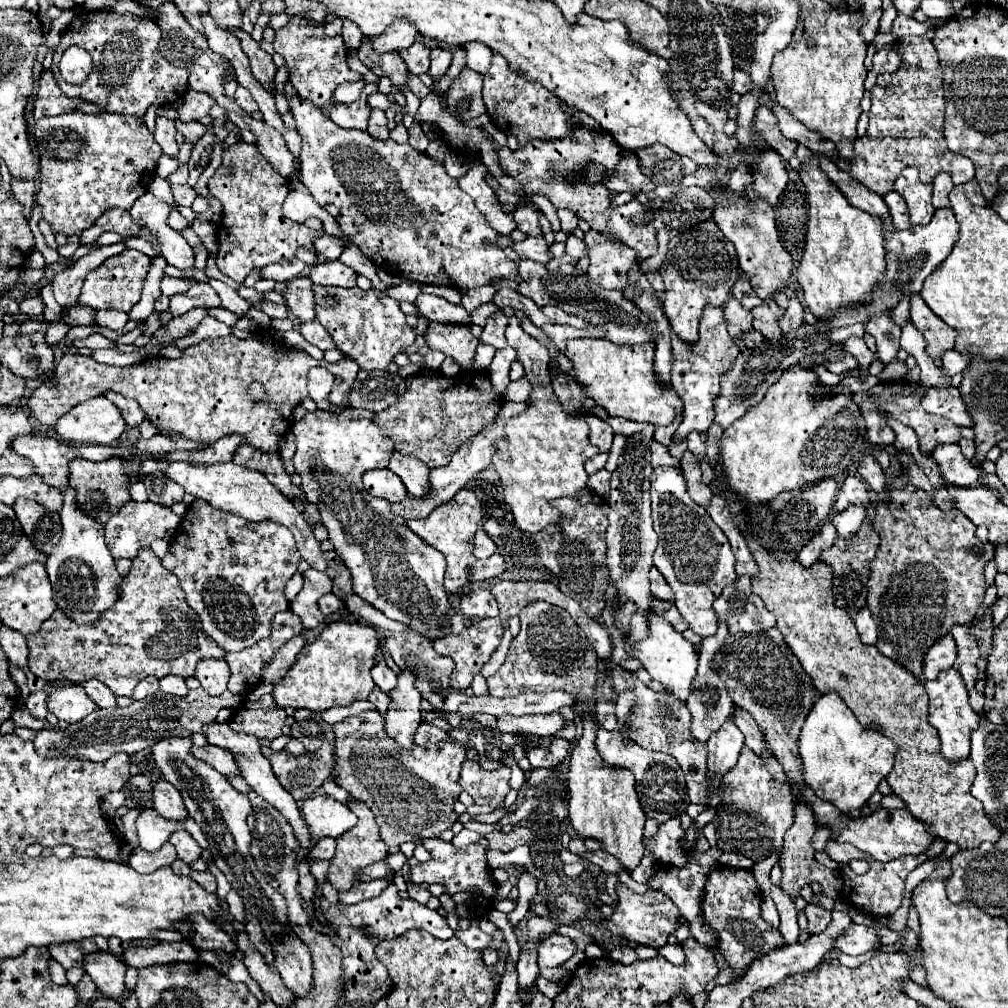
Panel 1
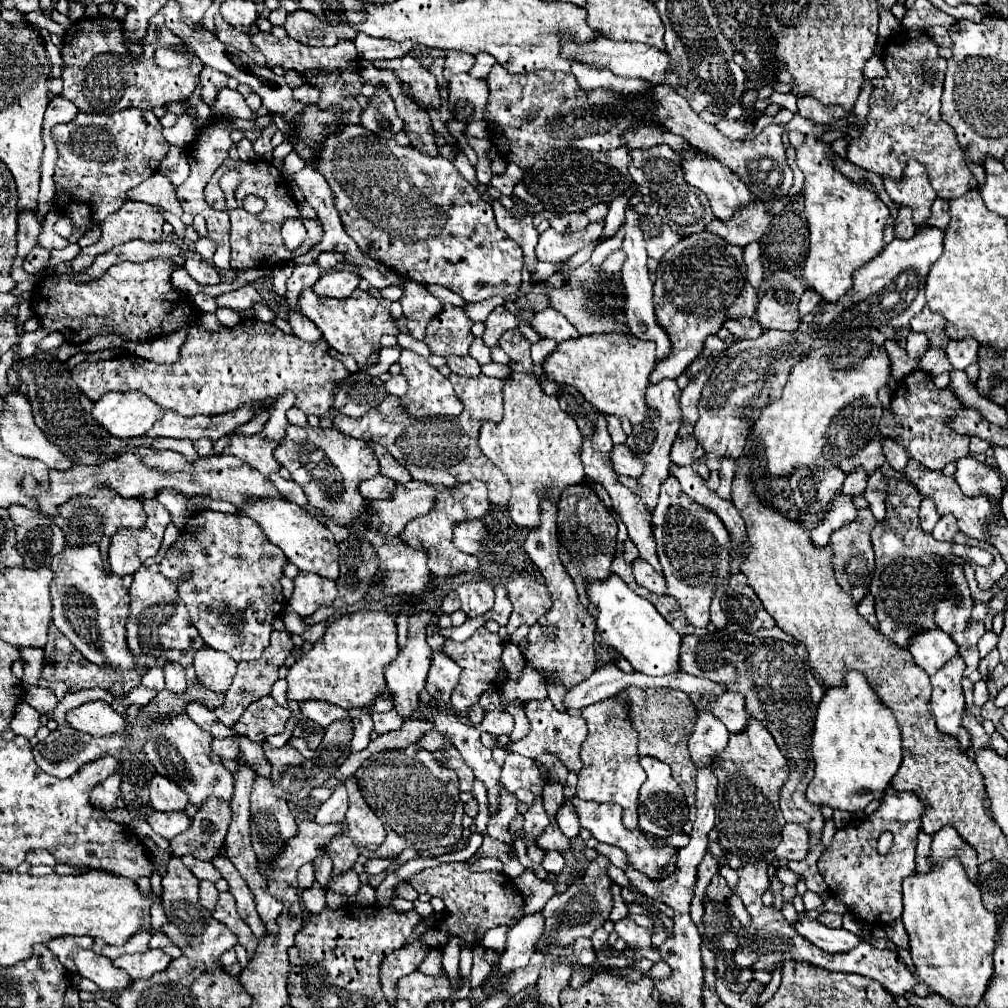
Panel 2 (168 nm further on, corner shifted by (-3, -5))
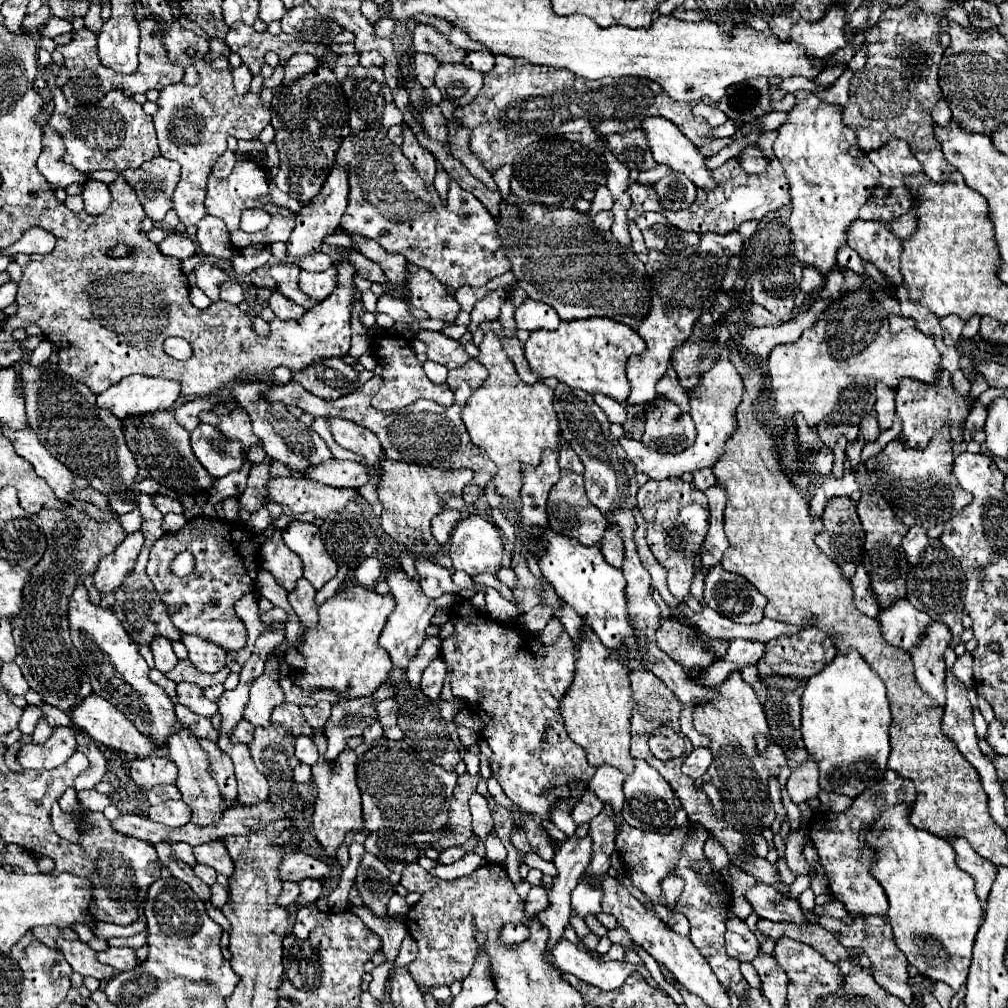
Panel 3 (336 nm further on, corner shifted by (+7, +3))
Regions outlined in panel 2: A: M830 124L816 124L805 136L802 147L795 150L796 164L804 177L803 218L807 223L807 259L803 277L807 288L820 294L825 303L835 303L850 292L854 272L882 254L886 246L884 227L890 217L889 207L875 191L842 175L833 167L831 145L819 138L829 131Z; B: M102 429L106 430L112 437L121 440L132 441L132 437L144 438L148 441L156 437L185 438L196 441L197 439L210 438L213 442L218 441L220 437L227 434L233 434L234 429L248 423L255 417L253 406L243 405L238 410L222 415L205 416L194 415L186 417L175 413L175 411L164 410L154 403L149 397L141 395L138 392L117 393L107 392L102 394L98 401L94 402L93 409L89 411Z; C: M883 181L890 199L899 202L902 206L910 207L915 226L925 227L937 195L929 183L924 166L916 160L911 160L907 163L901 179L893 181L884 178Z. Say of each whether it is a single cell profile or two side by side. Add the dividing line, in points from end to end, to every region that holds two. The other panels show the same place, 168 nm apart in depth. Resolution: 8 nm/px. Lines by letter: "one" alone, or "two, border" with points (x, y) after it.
A: one
B: two, border (164, 410), (161, 416), (144, 434), (144, 437)
C: one

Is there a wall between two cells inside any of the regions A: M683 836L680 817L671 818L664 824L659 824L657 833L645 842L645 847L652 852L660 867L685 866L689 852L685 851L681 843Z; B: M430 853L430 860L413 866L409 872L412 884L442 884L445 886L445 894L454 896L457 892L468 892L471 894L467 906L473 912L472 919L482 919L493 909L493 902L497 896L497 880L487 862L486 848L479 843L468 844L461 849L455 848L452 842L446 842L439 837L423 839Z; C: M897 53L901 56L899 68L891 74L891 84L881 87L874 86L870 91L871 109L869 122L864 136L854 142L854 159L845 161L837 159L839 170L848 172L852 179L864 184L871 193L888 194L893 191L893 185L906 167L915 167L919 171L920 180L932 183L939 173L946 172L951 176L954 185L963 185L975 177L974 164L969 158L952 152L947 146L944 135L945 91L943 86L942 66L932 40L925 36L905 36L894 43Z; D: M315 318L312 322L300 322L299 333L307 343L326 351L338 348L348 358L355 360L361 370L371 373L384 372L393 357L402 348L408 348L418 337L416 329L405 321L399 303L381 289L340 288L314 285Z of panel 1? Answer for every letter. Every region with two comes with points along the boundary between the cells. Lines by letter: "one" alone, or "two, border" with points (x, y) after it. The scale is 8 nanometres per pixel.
A: one
B: one
C: one
D: two, border (316, 318), (327, 332), (336, 346)

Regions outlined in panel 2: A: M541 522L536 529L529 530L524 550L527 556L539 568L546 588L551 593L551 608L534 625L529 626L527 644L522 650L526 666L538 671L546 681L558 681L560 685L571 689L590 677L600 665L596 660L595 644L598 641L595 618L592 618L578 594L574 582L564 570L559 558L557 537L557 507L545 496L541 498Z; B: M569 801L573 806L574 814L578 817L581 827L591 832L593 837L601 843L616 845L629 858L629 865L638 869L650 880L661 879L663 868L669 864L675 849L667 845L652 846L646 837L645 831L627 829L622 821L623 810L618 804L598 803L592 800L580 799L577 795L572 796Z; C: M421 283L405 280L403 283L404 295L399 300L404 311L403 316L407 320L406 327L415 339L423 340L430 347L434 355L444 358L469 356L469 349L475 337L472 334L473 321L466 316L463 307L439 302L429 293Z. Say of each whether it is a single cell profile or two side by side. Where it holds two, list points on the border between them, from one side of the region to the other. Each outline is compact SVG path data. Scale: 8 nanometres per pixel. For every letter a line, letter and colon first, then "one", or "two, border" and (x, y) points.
A: one
B: one
C: two, border (443, 303), (441, 311), (425, 327), (423, 340)

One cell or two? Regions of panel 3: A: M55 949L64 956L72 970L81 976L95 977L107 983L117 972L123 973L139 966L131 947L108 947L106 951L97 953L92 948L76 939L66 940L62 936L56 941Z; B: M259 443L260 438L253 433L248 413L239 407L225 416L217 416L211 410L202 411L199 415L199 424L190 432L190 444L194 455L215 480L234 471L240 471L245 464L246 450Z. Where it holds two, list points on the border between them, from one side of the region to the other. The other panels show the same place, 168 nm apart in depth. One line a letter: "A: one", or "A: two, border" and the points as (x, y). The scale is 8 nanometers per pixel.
A: two, border (97, 953), (96, 957), (102, 963), (109, 964), (117, 971)
B: two, border (199, 422), (207, 422), (229, 438), (237, 439), (245, 450)

